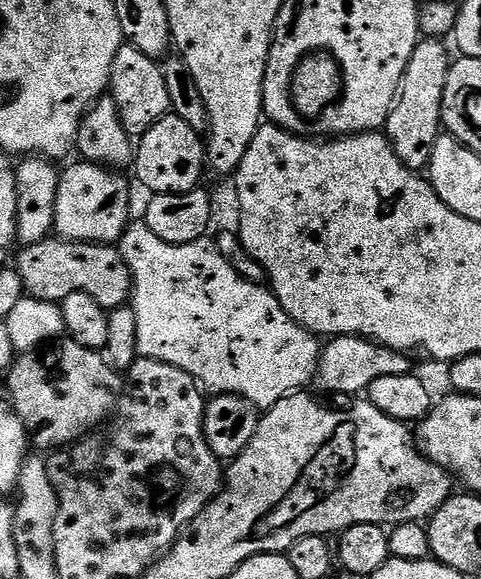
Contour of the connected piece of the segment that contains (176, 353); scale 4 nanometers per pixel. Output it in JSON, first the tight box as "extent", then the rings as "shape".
{"extent":[117,223,321,411],"shape":[[[131,223],[124,229],[122,237],[117,242],[117,248],[131,272],[133,288],[129,305],[130,308],[135,310],[137,315],[137,351],[139,352],[139,357],[148,357],[154,361],[169,363],[173,367],[181,367],[181,371],[193,375],[193,379],[199,382],[200,386],[208,394],[232,393],[238,397],[245,398],[250,405],[254,405],[260,411],[272,409],[288,393],[302,390],[304,387],[307,387],[310,381],[312,384],[316,380],[319,372],[319,355],[321,352],[320,338],[295,322],[285,311],[285,307],[281,307],[281,303],[275,298],[275,294],[271,292],[266,284],[258,285],[240,275],[223,258],[219,246],[214,240],[204,239],[194,241],[193,243],[174,245],[173,243],[165,243],[165,239],[157,239],[157,235],[153,235],[153,231],[149,231],[146,223],[139,223],[139,225]]]}

